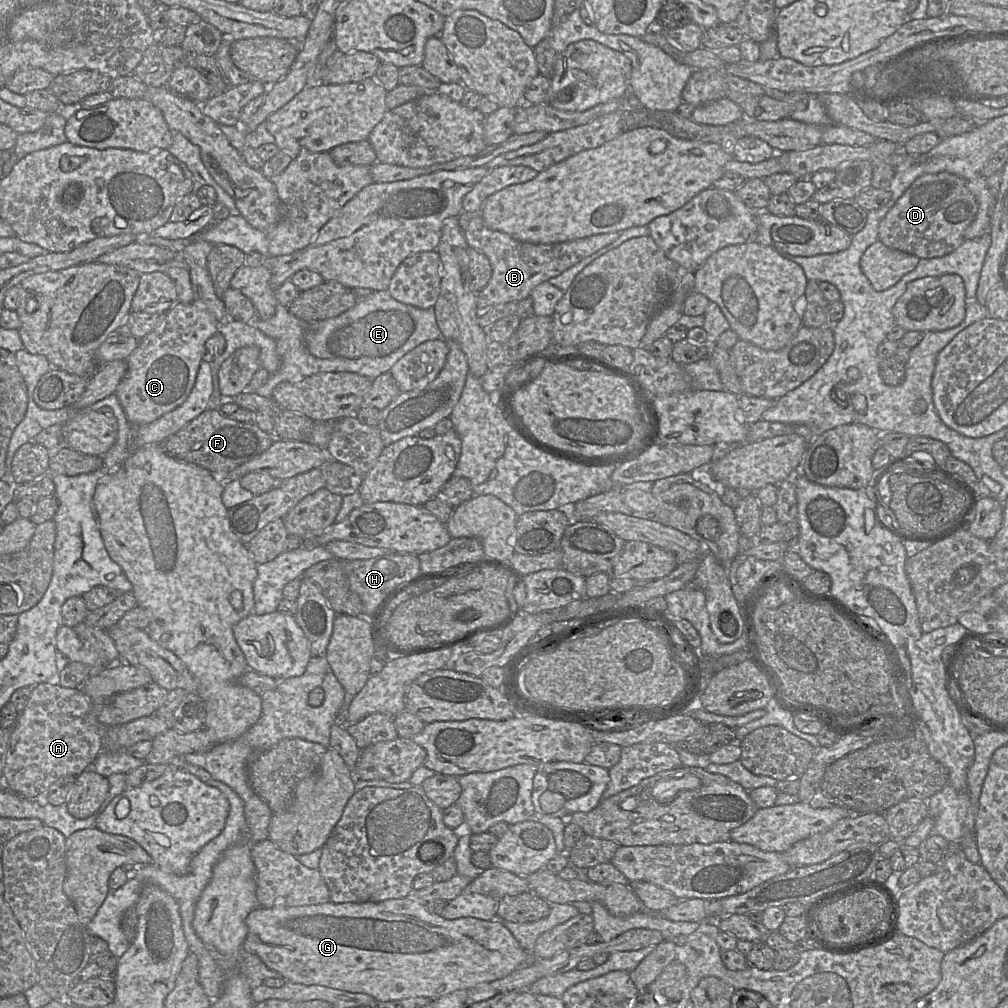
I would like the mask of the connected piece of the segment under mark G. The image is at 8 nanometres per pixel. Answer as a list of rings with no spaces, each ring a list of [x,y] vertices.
[[[412,896],[388,899],[381,902],[349,902],[336,904],[329,901],[323,904],[307,906],[257,907],[248,914],[246,925],[248,932],[243,944],[243,951],[257,955],[268,968],[278,972],[285,981],[303,985],[321,985],[352,993],[363,993],[373,997],[377,1002],[396,1001],[415,997],[438,999],[457,990],[472,988],[481,983],[504,978],[513,971],[529,965],[533,957],[532,954],[528,953],[519,944],[511,931],[505,927],[500,919],[488,921],[474,917],[462,917],[448,920],[441,915],[429,912],[423,903]]]

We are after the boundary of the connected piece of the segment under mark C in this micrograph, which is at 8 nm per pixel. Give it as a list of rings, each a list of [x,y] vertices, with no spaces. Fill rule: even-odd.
[[[177,302],[165,312],[162,322],[140,340],[137,348],[126,359],[127,372],[115,394],[134,426],[147,425],[185,402],[194,387],[205,342],[217,333],[218,321],[205,308],[194,303]]]

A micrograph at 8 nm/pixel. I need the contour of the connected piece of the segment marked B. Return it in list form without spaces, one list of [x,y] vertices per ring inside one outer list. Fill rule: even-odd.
[[[479,213],[470,214],[464,232],[468,246],[482,252],[489,259],[492,275],[488,284],[476,293],[478,309],[507,302],[519,302],[531,295],[532,290],[542,282],[560,275],[586,257],[614,242],[620,232],[591,235],[560,243],[536,244],[517,240],[507,233],[485,226]]]

